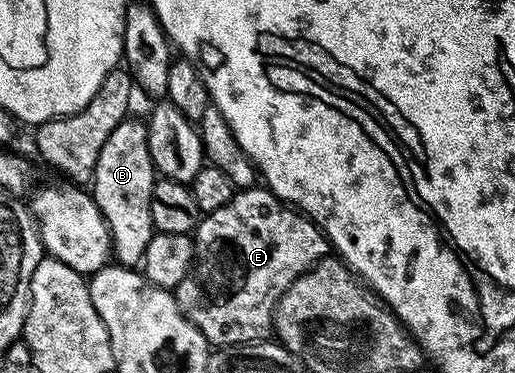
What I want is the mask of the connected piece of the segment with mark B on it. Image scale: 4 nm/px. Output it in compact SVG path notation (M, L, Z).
M124 120L109 132L109 140L99 153L89 193L94 198L111 233L113 258L118 265L138 267L145 256L145 248L156 233L149 200L157 181L157 171L149 156L147 128L142 121Z

